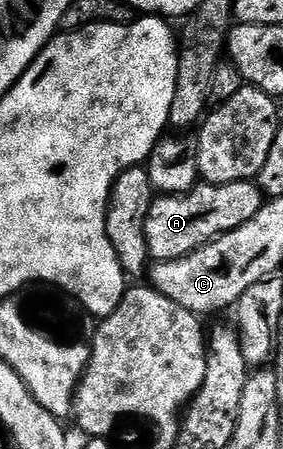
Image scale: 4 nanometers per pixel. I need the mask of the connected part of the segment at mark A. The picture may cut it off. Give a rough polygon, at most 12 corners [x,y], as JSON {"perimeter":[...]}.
{"perimeter":[[196,183],[156,195],[145,218],[147,255],[176,260],[265,203],[258,183]]}

